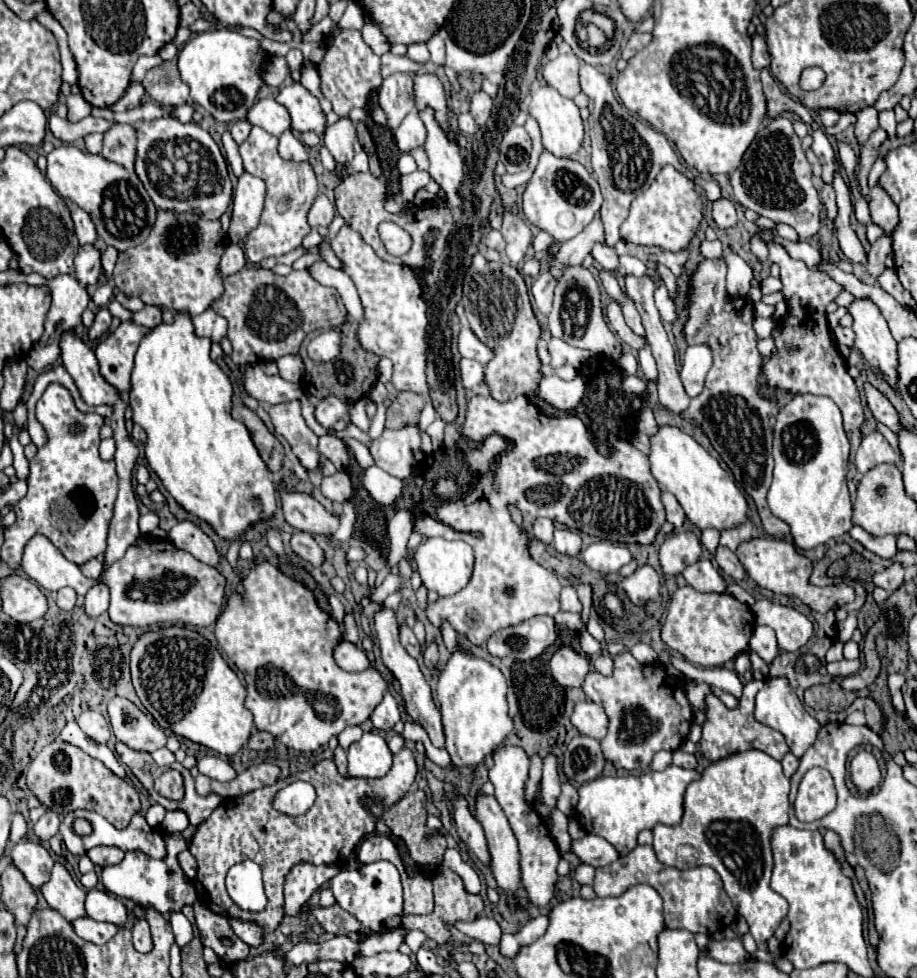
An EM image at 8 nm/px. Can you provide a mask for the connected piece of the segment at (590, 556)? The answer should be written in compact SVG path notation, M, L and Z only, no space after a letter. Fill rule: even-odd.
M601 539L600 542L590 544L582 552L582 560L592 570L608 576L608 574L616 574L622 566L626 566L632 560L632 556L630 556L626 546L622 546L618 542Z

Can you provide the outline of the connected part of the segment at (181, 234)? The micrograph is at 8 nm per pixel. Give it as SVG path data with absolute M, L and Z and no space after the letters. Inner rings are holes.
M158 210L156 224L152 226L152 232L144 244L138 244L134 248L128 248L120 252L112 280L116 288L128 296L138 296L144 304L154 304L168 310L186 310L192 316L204 312L212 306L222 294L222 276L220 276L220 256L224 254L224 248L228 246L228 234L222 230L220 220L204 220L196 212L172 212L172 210Z

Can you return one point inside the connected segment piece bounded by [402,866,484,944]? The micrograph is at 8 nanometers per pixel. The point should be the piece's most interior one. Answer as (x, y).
(453, 903)

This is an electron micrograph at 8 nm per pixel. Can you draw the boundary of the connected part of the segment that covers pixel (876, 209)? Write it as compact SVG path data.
M876 184L870 192L870 214L872 222L878 224L884 232L892 232L898 224L898 208L892 198Z

